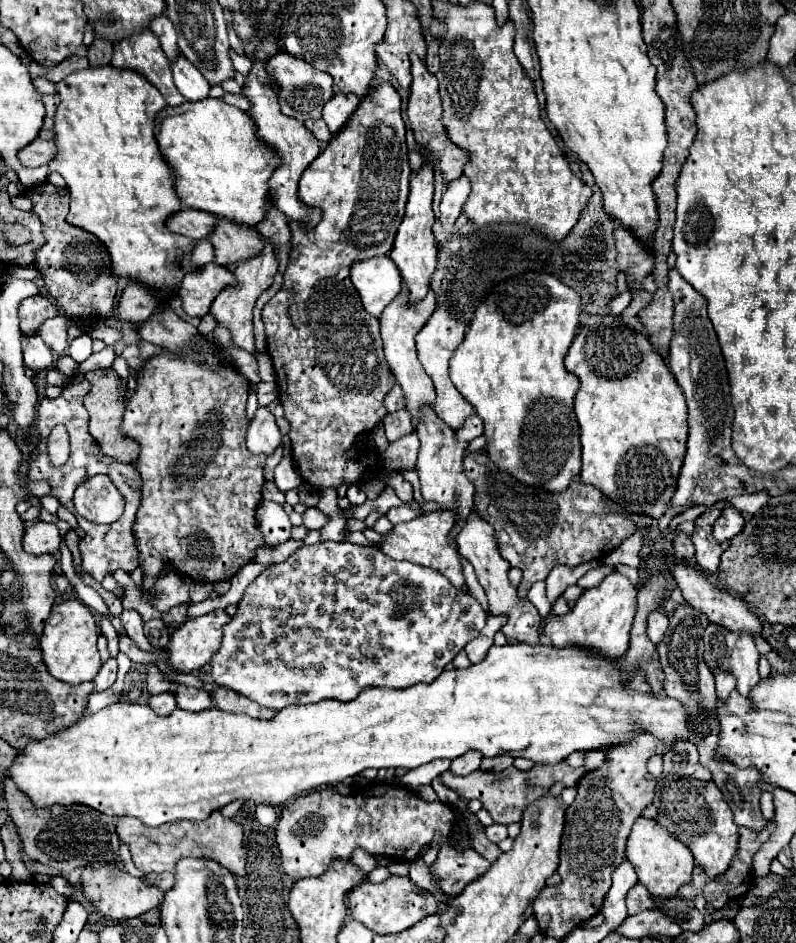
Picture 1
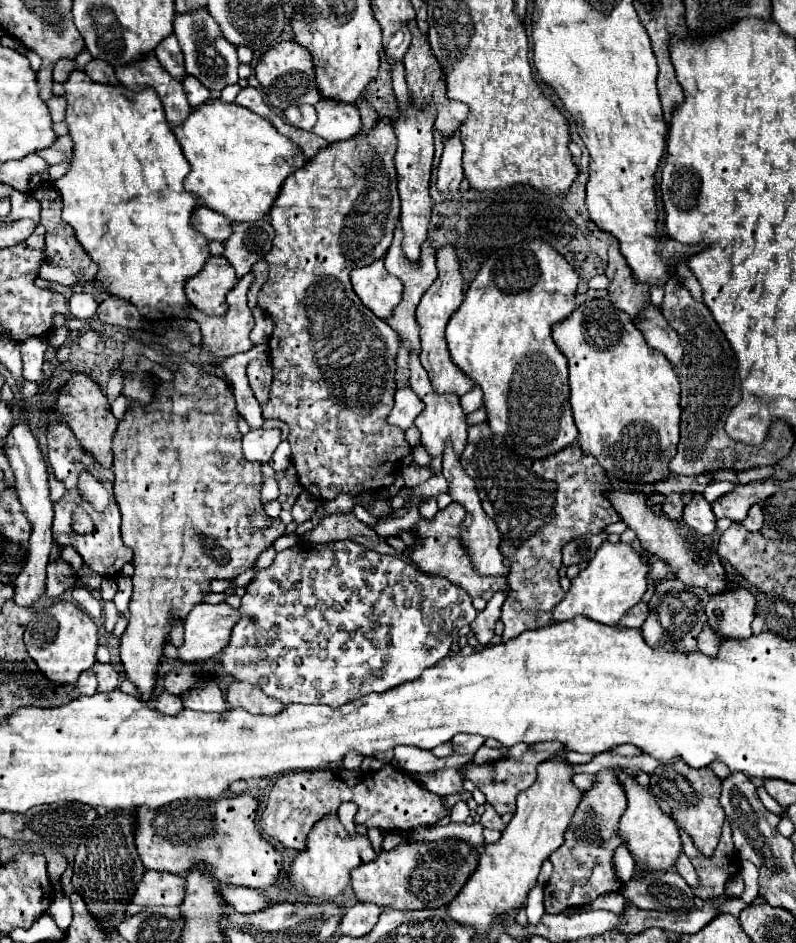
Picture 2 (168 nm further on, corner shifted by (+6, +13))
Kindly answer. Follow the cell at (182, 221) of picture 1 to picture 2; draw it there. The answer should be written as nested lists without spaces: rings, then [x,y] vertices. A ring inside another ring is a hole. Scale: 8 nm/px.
[[[199,207],[193,213],[193,227],[203,233],[209,241],[227,241],[233,233],[233,221],[229,221],[227,217],[223,217],[221,213],[207,209],[207,207]]]

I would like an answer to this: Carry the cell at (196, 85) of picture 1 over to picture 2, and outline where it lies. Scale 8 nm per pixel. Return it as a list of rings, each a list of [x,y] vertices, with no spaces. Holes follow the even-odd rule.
[[[187,75],[185,81],[183,81],[183,89],[185,89],[185,95],[189,99],[189,105],[193,109],[211,101],[209,89],[205,89],[205,85],[201,85],[201,81],[197,81],[197,77],[189,77]]]

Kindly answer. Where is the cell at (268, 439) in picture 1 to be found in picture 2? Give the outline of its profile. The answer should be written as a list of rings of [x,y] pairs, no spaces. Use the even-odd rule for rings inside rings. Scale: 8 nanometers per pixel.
[[[255,429],[243,435],[243,455],[249,461],[259,461],[259,463],[269,463],[275,449],[279,447],[279,429]]]

